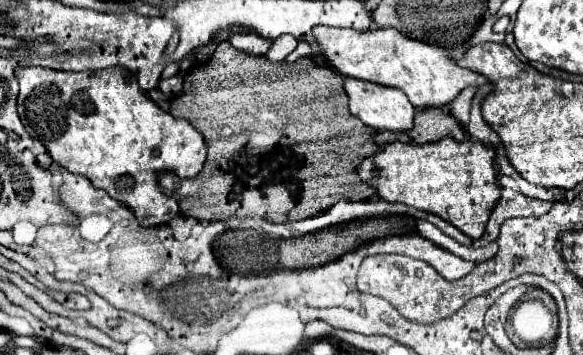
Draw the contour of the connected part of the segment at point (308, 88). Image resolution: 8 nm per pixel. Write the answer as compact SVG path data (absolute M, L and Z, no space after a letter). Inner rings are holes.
M223 41L217 45L213 57L205 65L199 65L185 75L183 91L179 97L175 97L171 101L169 113L173 117L185 117L187 121L191 121L195 125L195 129L205 137L205 145L207 145L207 161L205 161L203 171L195 179L191 179L191 183L177 183L177 187L175 187L175 193L179 197L177 201L179 201L181 213L185 217L195 217L199 221L219 221L219 219L227 219L227 217L265 217L267 221L273 221L273 223L285 223L285 221L299 221L299 219L323 213L329 207L333 207L339 199L363 201L375 193L375 187L363 183L359 179L359 175L355 173L355 169L363 157L369 157L379 151L379 147L371 139L371 133L375 133L375 131L371 131L369 127L363 127L363 123L359 123L347 111L347 93L343 91L343 77L339 73L335 73L333 69L329 69L327 65L317 65L309 57L301 57L295 63L269 61L267 57L247 55L247 53L235 49L229 41ZM215 75L239 75L239 83L227 83L227 87L223 87L223 83L211 83L211 79L215 79Z

